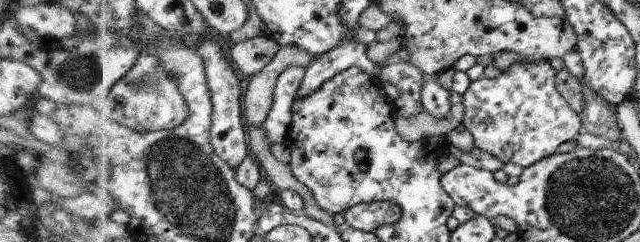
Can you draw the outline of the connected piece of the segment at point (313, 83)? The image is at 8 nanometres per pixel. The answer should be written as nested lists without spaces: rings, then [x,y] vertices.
[[[346,38],[346,42],[340,48],[316,55],[316,60],[307,69],[306,78],[299,90],[299,98],[304,100],[306,96],[318,92],[328,80],[336,78],[338,74],[346,72],[346,69],[352,66],[360,68],[362,72],[366,72],[378,81],[381,68],[368,58],[366,47],[367,45],[362,42]]]

